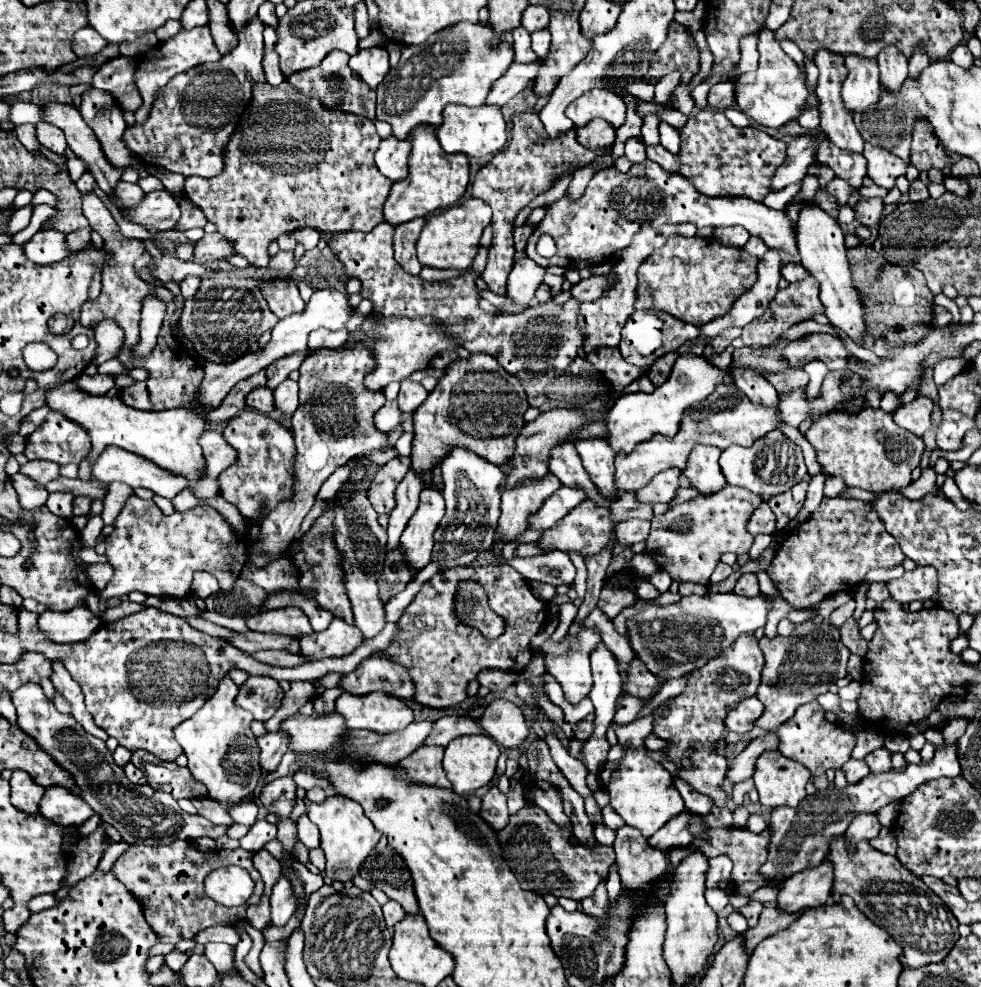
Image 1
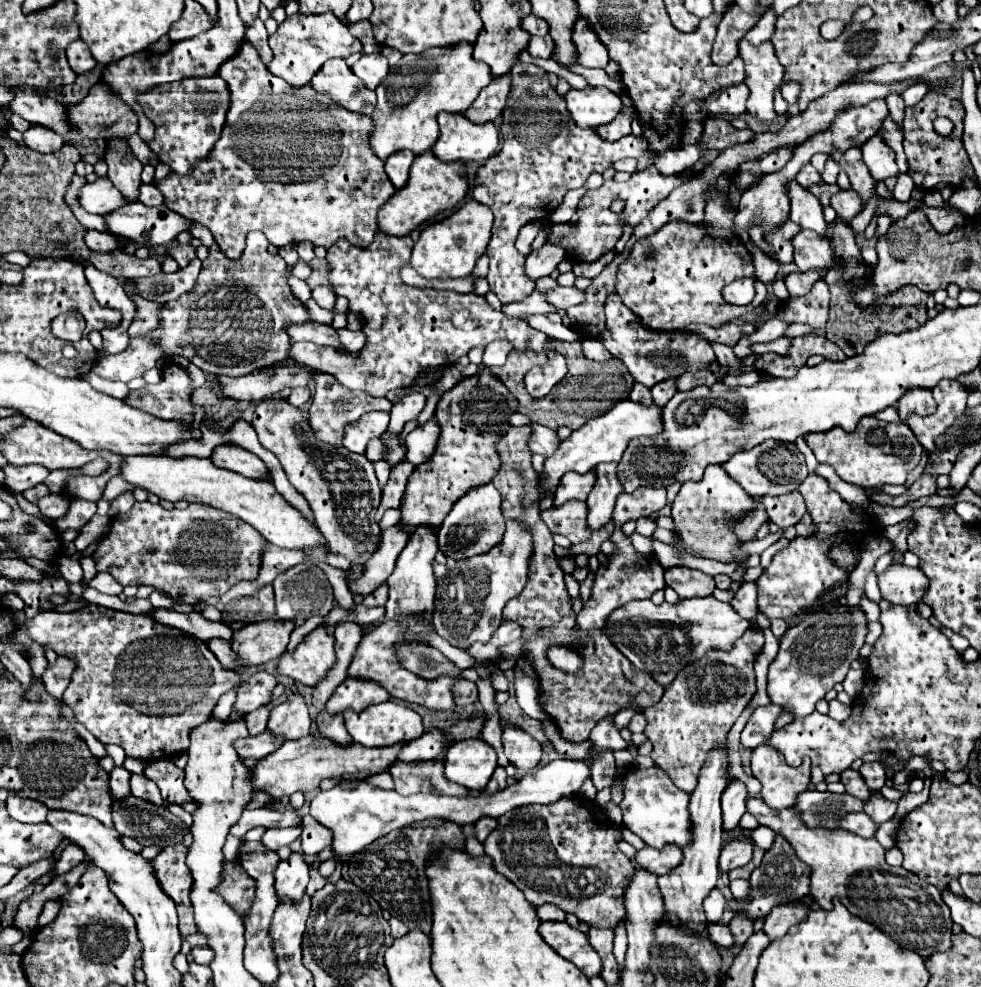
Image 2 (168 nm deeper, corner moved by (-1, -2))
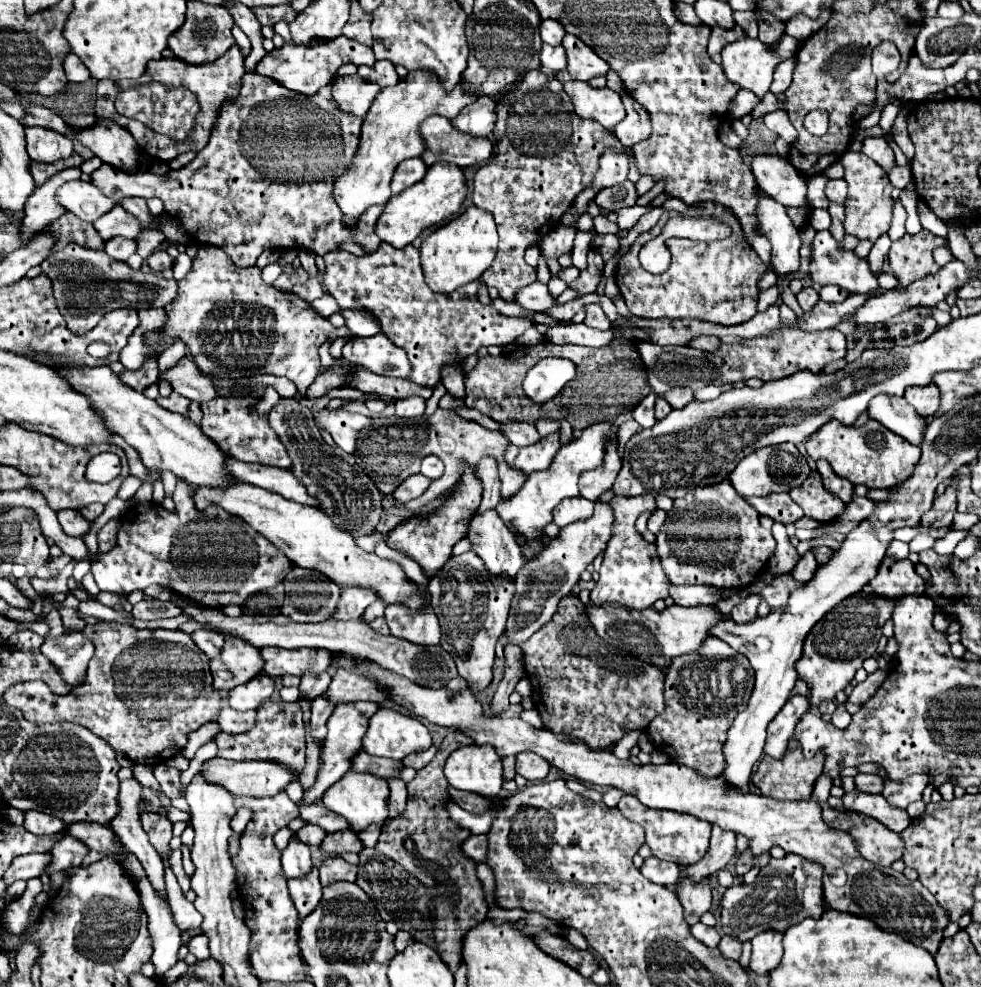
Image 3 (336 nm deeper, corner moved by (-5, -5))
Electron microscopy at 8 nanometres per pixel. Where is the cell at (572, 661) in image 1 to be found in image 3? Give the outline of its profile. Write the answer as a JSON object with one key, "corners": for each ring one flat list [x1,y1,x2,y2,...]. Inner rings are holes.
{"corners":[[615,496,611,502,615,512,615,524,611,540,607,542,603,564,599,570,599,580,595,588,591,590,591,602,589,604,607,604,617,602,627,608,643,610,653,606,655,600,669,596,669,578,665,576,661,568,661,560,657,556,657,550,653,544,645,542,643,536,635,530,635,520,643,512,657,510,655,496]]}

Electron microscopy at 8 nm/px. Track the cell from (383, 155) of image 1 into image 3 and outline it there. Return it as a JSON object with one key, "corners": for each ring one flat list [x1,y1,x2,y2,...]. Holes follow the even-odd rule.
{"corners":[[421,158,403,160,403,162,397,166,395,176,393,176,393,182,391,182,393,194,399,194,399,192,407,190,409,186,413,186,415,182,419,182,419,180,425,176,425,170,427,170,427,164,425,164]]}

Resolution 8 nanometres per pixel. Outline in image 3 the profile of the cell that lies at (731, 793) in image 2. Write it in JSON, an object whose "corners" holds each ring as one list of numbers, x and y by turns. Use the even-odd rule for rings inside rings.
{"corners":[[716,824,712,825,709,852,689,868,683,868,683,876,691,876,693,880,701,880,709,874,719,872,735,854,735,832,724,830]]}

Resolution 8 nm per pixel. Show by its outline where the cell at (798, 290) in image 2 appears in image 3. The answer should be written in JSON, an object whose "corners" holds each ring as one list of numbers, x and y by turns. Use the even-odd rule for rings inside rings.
{"corners":[[805,286,805,288,797,294,797,300,799,300,799,304,801,304,803,310,811,310,813,304,819,300,819,292,817,292,815,288,811,288,811,286]]}

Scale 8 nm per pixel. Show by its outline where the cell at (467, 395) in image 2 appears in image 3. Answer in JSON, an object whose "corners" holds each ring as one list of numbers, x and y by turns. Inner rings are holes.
{"corners":[[465,464,459,484,455,484,453,492,445,498,445,504,441,504,437,512,431,512,431,516,417,516,417,518,409,518,401,522,393,532,389,532,387,546,413,558,417,564,421,564,425,574,435,576,451,558,451,550,455,542,459,542,465,536,469,520,481,504,481,496,483,496,483,484,477,476,477,466]]}

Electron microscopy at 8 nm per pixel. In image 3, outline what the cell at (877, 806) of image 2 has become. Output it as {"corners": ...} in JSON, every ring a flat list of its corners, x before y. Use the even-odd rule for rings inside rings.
{"corners":[[913,774,901,782,893,782,887,780,885,782,885,790,881,792,885,796,885,800,889,804,893,804,895,808,907,808,911,802,921,800,923,798,923,790,929,784,929,776,927,774]]}

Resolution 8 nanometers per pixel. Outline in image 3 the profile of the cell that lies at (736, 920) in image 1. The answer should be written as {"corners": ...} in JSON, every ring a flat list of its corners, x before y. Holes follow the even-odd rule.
{"corners":[[701,922,691,926,691,934,693,934,699,942,703,942,705,946,709,946,709,948,717,948,717,944,719,944,719,940,721,940,721,936,719,936,719,932,717,932,715,926,705,926,705,924,701,924]]}

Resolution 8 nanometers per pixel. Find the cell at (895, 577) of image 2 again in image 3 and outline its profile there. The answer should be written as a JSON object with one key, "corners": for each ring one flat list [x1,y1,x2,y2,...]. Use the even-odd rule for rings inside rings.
{"corners":[[885,558,877,576,869,582,877,596,897,600,903,596,921,596,925,592,925,580,915,572,915,566,905,558]]}

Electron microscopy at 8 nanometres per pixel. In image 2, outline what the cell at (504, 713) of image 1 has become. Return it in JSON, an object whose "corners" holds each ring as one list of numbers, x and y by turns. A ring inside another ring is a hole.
{"corners":[[505,729,503,747,509,763,523,771,531,771,541,765,541,745,523,729]]}

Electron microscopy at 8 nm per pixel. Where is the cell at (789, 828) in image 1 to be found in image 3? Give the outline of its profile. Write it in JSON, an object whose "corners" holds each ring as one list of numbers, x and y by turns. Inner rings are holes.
{"corners":[[773,858,765,868,761,868,755,884,751,886,739,884,727,888,721,900,723,932,745,942,755,938,759,932,767,928,775,928,783,932,805,918,819,918,825,912,823,888,821,888,823,870,803,870,801,866,811,868,811,864,807,862,791,864,785,858,783,860],[793,866,799,866,799,870,793,870]]}

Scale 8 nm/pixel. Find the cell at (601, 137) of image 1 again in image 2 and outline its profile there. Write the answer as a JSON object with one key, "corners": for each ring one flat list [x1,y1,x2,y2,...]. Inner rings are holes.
{"corners":[[623,105,621,113,617,115,617,119,613,119,609,125,597,127,597,133,601,137,605,137,607,141,617,141,617,139,629,135,631,133,631,121,633,121,631,111,633,111,633,107]]}

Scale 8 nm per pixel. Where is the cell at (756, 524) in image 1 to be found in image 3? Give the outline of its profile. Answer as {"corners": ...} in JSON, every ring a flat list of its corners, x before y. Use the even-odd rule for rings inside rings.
{"corners":[[773,524,773,538,777,540,777,548,775,548,775,554,772,554,763,570,775,575,777,572,791,570,799,562,799,554,791,546,789,536,787,536,783,524]]}

